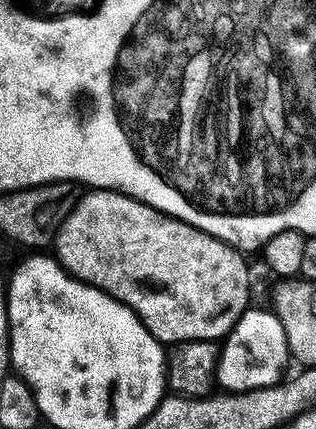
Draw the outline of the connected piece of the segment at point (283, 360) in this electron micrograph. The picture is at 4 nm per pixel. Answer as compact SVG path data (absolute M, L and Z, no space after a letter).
M249 308L222 339L217 382L224 391L256 390L262 386L273 386L284 377L283 369L289 363L285 328L278 314L267 310Z

